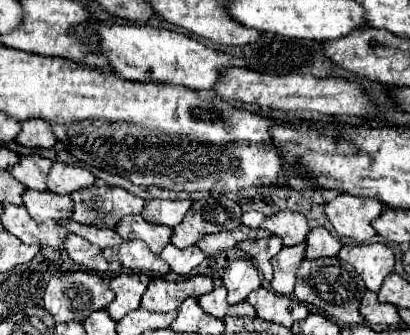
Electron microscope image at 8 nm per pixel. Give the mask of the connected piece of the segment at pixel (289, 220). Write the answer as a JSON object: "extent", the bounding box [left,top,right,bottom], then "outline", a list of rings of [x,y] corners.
{"extent":[261,210,311,246],"outline":[[[283,210],[283,212],[277,212],[273,216],[267,216],[261,222],[261,228],[269,230],[275,236],[279,236],[285,246],[301,244],[305,240],[307,232],[311,230],[309,222],[305,220],[305,216],[301,216],[297,212],[289,212],[289,210]]]}

